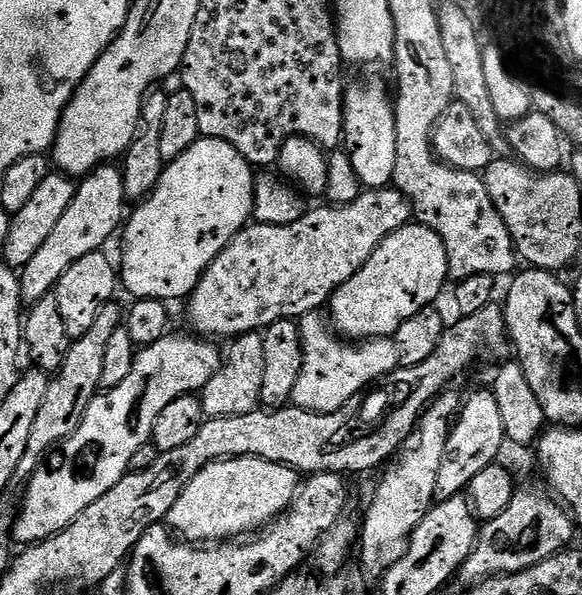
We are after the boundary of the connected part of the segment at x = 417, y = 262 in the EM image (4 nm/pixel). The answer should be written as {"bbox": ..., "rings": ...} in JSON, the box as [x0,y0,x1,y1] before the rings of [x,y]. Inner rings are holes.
{"bbox":[329,224,449,340],"rings":[[[421,224],[400,228],[383,240],[368,256],[364,268],[330,297],[329,321],[346,340],[390,338],[408,316],[416,316],[416,312],[437,303],[449,272],[444,244],[432,228]]]}

